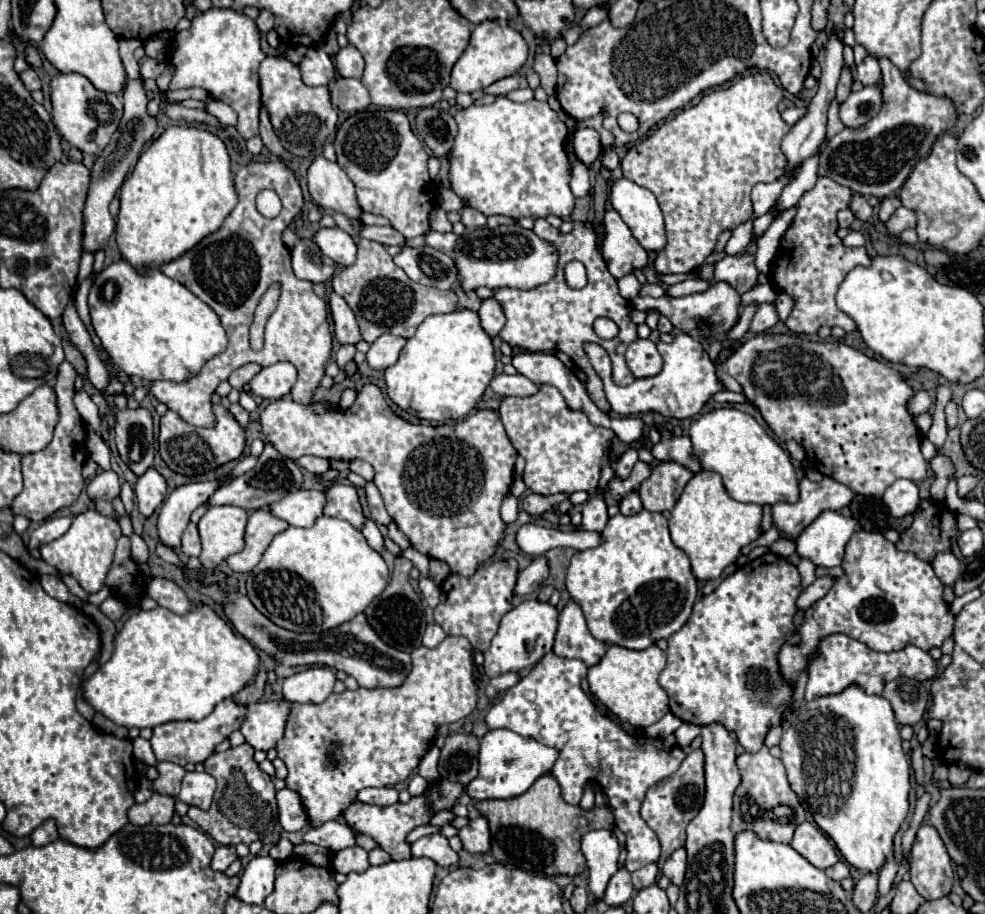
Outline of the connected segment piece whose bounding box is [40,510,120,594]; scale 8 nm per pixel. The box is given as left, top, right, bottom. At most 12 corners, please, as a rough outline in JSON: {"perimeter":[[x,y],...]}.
{"perimeter":[[86,510],[40,546],[46,564],[88,594],[104,586],[120,526]]}

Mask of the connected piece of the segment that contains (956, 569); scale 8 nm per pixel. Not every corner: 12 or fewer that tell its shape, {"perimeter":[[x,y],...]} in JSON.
{"perimeter":[[952,550],[938,552],[932,568],[944,586],[960,574],[960,560]]}

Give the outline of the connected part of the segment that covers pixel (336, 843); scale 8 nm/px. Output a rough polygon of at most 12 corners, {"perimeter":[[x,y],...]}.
{"perimeter":[[342,820],[308,828],[304,842],[330,852],[356,846],[356,832]]}

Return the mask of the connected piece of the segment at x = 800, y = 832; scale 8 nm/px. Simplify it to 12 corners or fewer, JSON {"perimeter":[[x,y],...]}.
{"perimeter":[[810,822],[790,846],[820,870],[840,860],[828,836]]}

